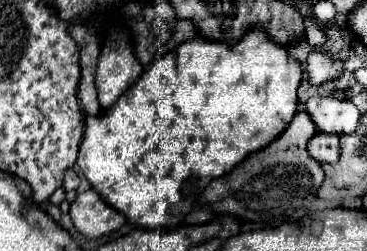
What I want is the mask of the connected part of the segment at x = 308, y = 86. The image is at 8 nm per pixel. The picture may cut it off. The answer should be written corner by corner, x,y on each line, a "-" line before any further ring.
305,78
303,84
301,84
301,88
299,88
299,100
305,102
311,96
321,96
321,90
319,90
319,86
313,86
311,82
307,82
307,78

